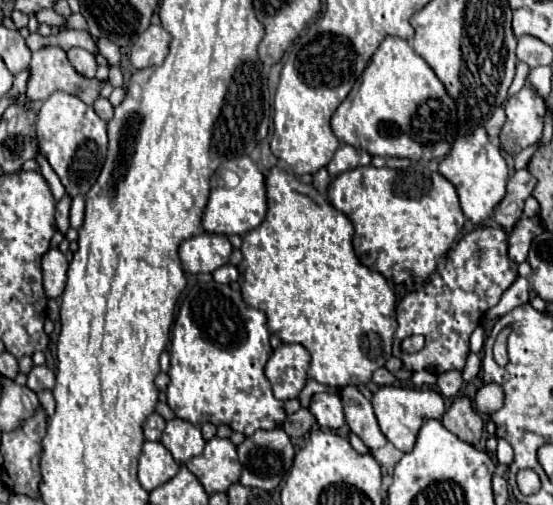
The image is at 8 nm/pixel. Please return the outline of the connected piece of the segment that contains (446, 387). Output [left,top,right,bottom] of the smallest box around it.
[436,371,463,397]

